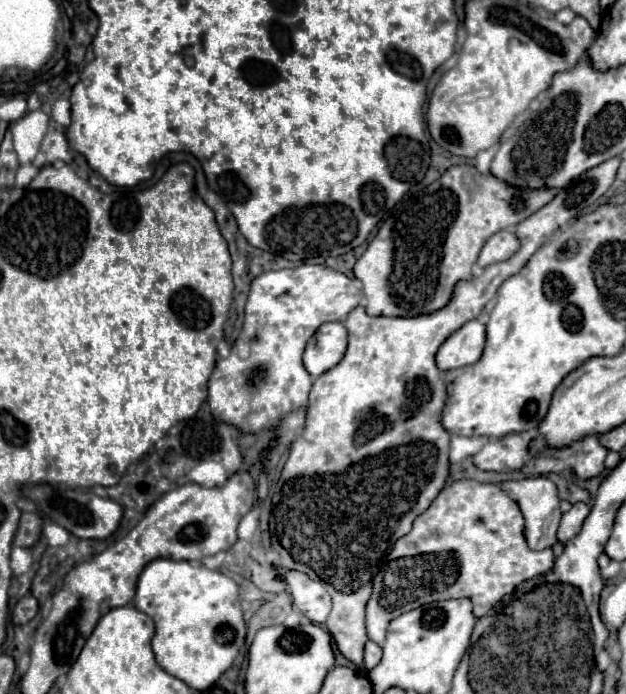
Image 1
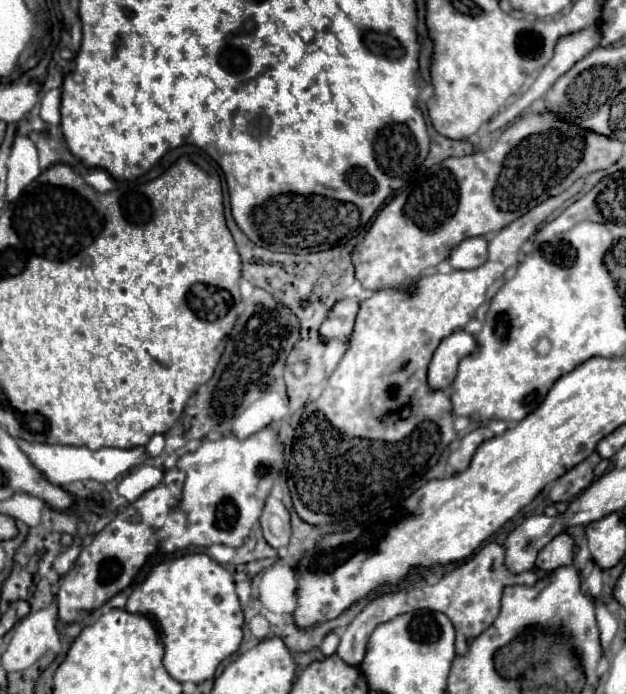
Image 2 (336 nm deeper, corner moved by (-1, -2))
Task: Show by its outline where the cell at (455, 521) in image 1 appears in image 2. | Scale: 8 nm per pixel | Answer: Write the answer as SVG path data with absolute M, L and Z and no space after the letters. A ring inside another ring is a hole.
M490 542L478 554L474 554L470 560L460 564L456 570L444 574L444 578L440 578L436 584L428 584L428 582L420 580L418 584L414 584L406 590L398 590L394 594L384 594L380 598L370 600L368 606L352 620L352 624L342 634L336 654L348 666L358 668L362 664L362 658L366 652L366 642L376 626L396 618L398 614L406 614L406 612L414 612L414 610L434 610L434 612L446 614L452 620L454 630L456 630L456 654L462 656L468 650L468 644L466 644L468 638L474 638L480 632L484 632L498 616L502 590L506 586L516 586L516 584L534 586L536 580L538 580L538 576L532 570L522 572L522 574L510 574L504 566L504 546Z

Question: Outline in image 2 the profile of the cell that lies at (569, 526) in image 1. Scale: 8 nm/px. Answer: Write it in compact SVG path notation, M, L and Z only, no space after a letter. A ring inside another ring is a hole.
M566 532L558 534L548 546L544 546L540 550L540 554L536 558L536 568L552 572L558 566L572 564L572 548L574 548L572 538Z

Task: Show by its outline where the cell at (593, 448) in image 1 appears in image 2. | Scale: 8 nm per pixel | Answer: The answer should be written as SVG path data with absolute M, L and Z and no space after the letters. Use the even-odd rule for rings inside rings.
M598 452L590 454L584 462L580 462L578 466L574 466L572 470L568 470L564 476L560 476L550 492L548 492L548 498L552 502L570 502L574 496L578 496L582 490L586 490L590 484L592 484L592 478L594 478L594 466L600 462L600 456Z

